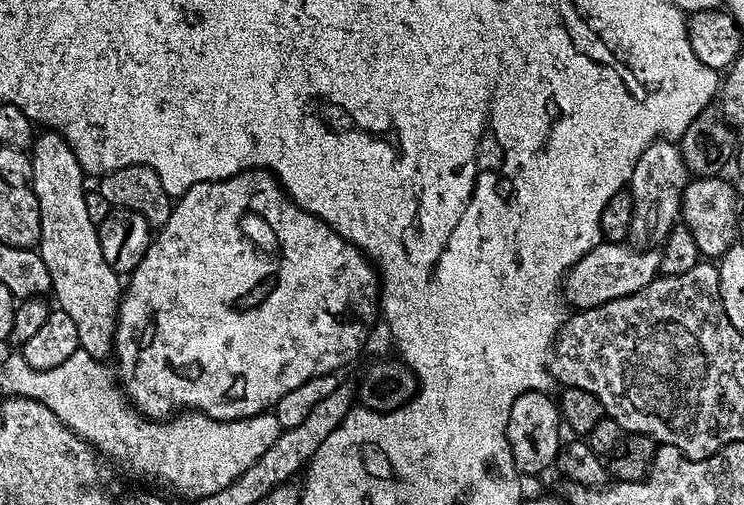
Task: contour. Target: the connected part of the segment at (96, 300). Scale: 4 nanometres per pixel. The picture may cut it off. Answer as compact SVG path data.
M44 130L33 139L30 155L32 157L31 190L38 198L38 214L40 215L40 242L38 251L42 262L46 262L46 270L50 270L52 283L51 295L56 296L55 307L74 318L74 327L78 329L80 351L89 352L95 360L107 361L113 355L116 342L116 315L120 313L122 280L102 254L100 234L97 221L92 221L92 212L88 209L88 196L84 193L86 173L74 158L74 150L65 142L59 132Z

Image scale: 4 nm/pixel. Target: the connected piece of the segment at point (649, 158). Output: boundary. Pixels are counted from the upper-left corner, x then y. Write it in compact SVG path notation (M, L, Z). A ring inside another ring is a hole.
M658 138L642 150L642 158L632 171L630 191L634 198L634 218L628 231L631 243L637 248L651 248L663 244L670 230L680 220L680 203L689 191L690 173L684 164L679 143Z

